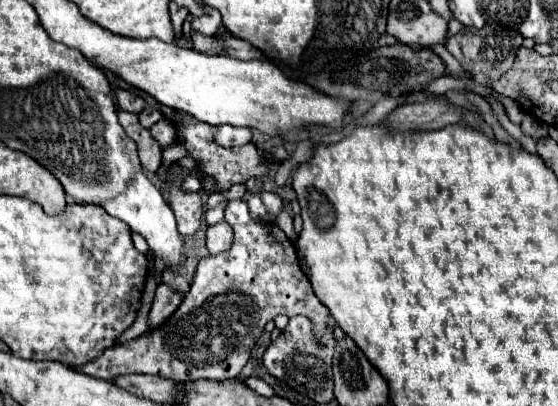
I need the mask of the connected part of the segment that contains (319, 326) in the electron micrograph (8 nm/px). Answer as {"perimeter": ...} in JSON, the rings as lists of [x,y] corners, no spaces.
{"perimeter":[[[229,200],[225,220],[235,230],[233,246],[223,254],[199,260],[193,286],[173,316],[137,340],[107,348],[99,358],[77,368],[79,372],[105,380],[139,372],[181,382],[201,378],[221,382],[239,376],[265,324],[277,314],[289,318],[303,314],[313,322],[315,332],[323,334],[329,310],[315,296],[299,266],[295,246],[283,236],[283,230],[277,224],[253,220],[245,200]]]}

